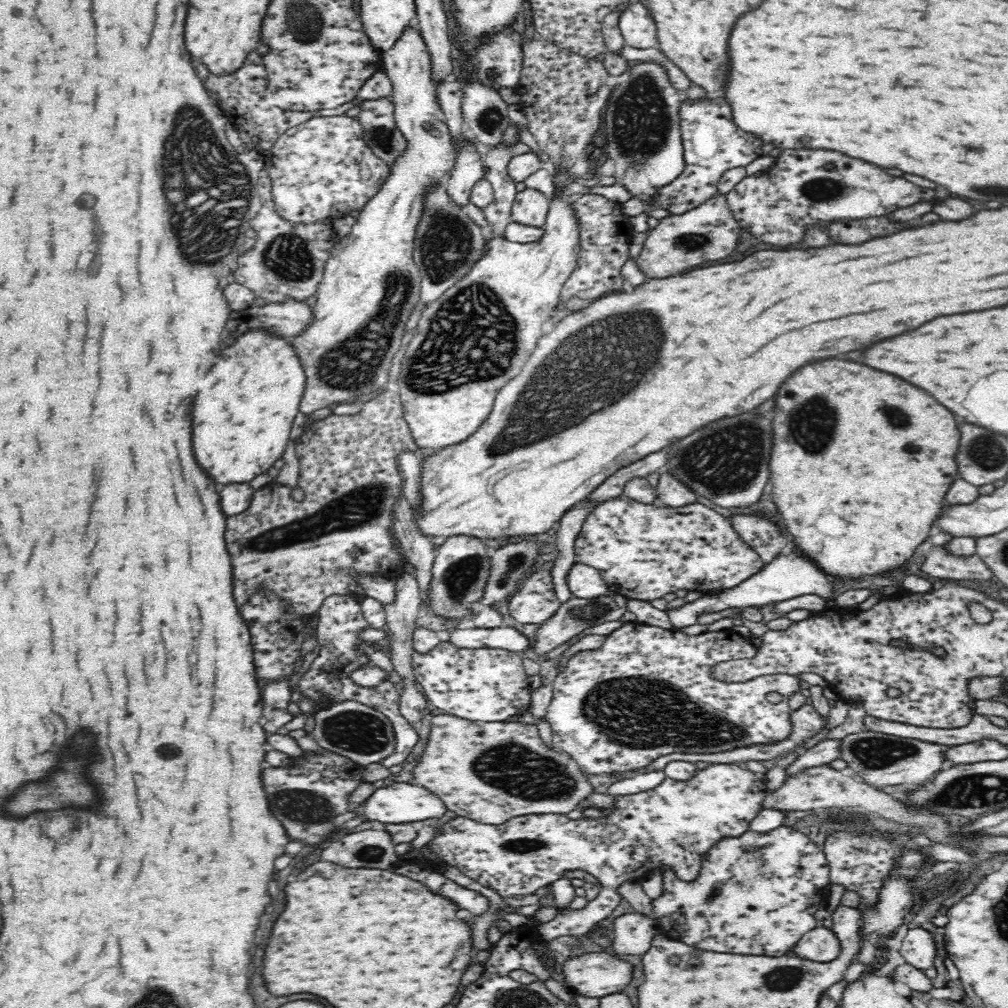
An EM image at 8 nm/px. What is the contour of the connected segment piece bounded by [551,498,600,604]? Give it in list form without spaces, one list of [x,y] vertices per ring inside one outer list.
[[[586,498],[567,510],[556,524],[555,543],[558,557],[552,566],[552,578],[559,602],[566,603],[573,598],[572,592],[567,586],[566,577],[570,568],[576,563],[575,540],[580,534],[586,517],[596,508],[600,502]]]

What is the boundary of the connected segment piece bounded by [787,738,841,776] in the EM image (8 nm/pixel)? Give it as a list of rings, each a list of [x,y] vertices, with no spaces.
[[[828,738],[820,741],[813,747],[804,751],[787,769],[787,776],[800,772],[802,768],[830,764],[836,758],[841,758],[841,739]]]

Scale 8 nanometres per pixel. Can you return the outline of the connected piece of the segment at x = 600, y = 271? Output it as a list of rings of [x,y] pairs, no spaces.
[[[586,193],[575,200],[571,208],[578,223],[580,254],[576,268],[563,286],[561,299],[566,301],[570,297],[578,297],[595,300],[620,291],[624,282],[621,268],[630,257],[630,241],[634,234],[629,218],[622,214],[619,203],[608,200],[603,194]]]

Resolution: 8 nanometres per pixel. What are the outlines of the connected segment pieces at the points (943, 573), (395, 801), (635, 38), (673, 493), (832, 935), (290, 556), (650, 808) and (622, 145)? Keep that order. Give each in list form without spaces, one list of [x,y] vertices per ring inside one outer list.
[[[934,546],[926,552],[921,560],[922,572],[932,578],[940,578],[942,582],[966,582],[966,580],[990,580],[993,573],[978,556],[959,558],[949,556],[944,547]]]
[[[391,782],[386,787],[377,789],[365,802],[364,807],[356,811],[358,816],[368,816],[368,820],[378,820],[383,824],[390,823],[409,823],[428,820],[428,818],[440,818],[446,814],[446,805],[438,795],[426,790],[420,785],[411,783]]]
[[[640,1],[627,4],[620,13],[619,27],[625,44],[632,48],[652,48],[658,45],[655,20]]]
[[[669,470],[659,476],[656,488],[657,498],[666,507],[682,507],[696,503],[698,494],[681,480],[678,480]]]
[[[818,924],[802,936],[792,951],[800,958],[825,963],[839,955],[842,943],[837,932]]]
[[[384,391],[383,393],[379,394],[379,397],[374,399],[370,399],[369,401],[365,401],[361,404],[362,410],[358,412],[358,414],[334,414],[331,413],[324,419],[319,421],[311,422],[306,425],[303,434],[298,437],[295,441],[295,449],[296,449],[296,456],[298,456],[298,482],[296,488],[291,488],[289,486],[282,486],[282,485],[275,485],[273,488],[270,486],[264,486],[260,489],[256,489],[254,494],[251,498],[250,506],[241,513],[234,514],[227,516],[227,525],[225,530],[225,541],[227,544],[228,553],[230,554],[230,559],[232,562],[233,567],[233,594],[235,596],[235,600],[237,605],[241,608],[245,605],[249,600],[250,597],[256,592],[260,592],[260,590],[267,590],[267,592],[272,592],[276,597],[280,597],[284,603],[286,603],[286,611],[289,614],[295,614],[295,616],[310,616],[313,612],[317,612],[319,608],[322,606],[322,603],[328,598],[330,595],[338,594],[338,595],[350,595],[359,598],[363,598],[365,596],[364,590],[355,582],[355,575],[359,573],[368,573],[368,575],[374,575],[374,577],[386,577],[392,578],[396,580],[399,575],[401,575],[406,570],[406,564],[403,561],[403,552],[397,542],[397,538],[395,536],[395,532],[393,531],[392,526],[392,506],[394,506],[394,502],[396,502],[396,494],[400,494],[402,492],[402,479],[400,479],[400,473],[398,473],[398,465],[396,465],[396,458],[404,448],[411,450],[419,450],[422,453],[421,458],[428,454],[429,451],[422,450],[416,443],[414,442],[414,437],[412,437],[412,433],[410,433],[410,427],[408,427],[408,423],[406,423],[406,419],[404,419],[404,412],[402,412],[402,403],[400,403],[400,395],[396,392]]]
[[[713,764],[697,770],[693,777],[685,781],[666,777],[656,788],[638,794],[615,796],[614,812],[599,820],[582,817],[571,820],[563,814],[524,814],[502,824],[488,825],[456,816],[442,824],[441,831],[435,829],[426,848],[445,865],[458,869],[464,876],[494,890],[501,897],[532,894],[540,886],[558,880],[564,870],[584,870],[592,874],[598,882],[598,893],[594,899],[580,910],[559,909],[550,922],[537,925],[538,936],[548,942],[556,936],[587,934],[598,922],[611,917],[612,911],[622,900],[618,888],[626,880],[640,881],[656,870],[662,873],[672,870],[680,880],[694,881],[700,872],[702,856],[710,850],[710,846],[722,838],[745,834],[752,818],[761,811],[760,802],[768,792],[762,775],[736,764]]]
[[[655,61],[629,64],[623,84],[611,92],[606,108],[605,131],[607,156],[614,160],[617,183],[625,186],[634,197],[656,197],[658,188],[670,184],[684,170],[684,148],[680,132],[679,110],[683,94],[670,83],[666,69]]]

